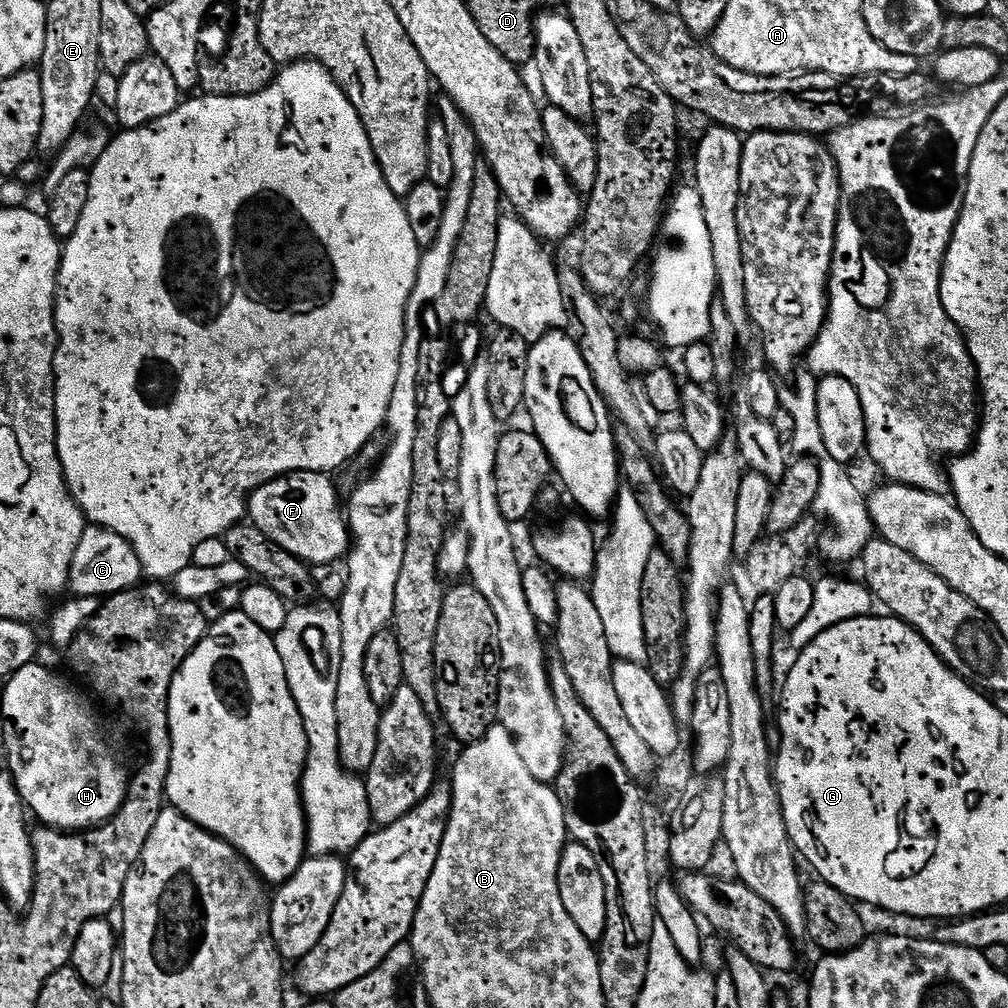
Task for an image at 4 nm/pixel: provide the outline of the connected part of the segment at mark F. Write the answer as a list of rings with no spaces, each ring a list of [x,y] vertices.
[[[289,472],[266,482],[248,498],[251,523],[309,566],[343,561],[350,551],[350,529],[332,479],[322,472]]]

